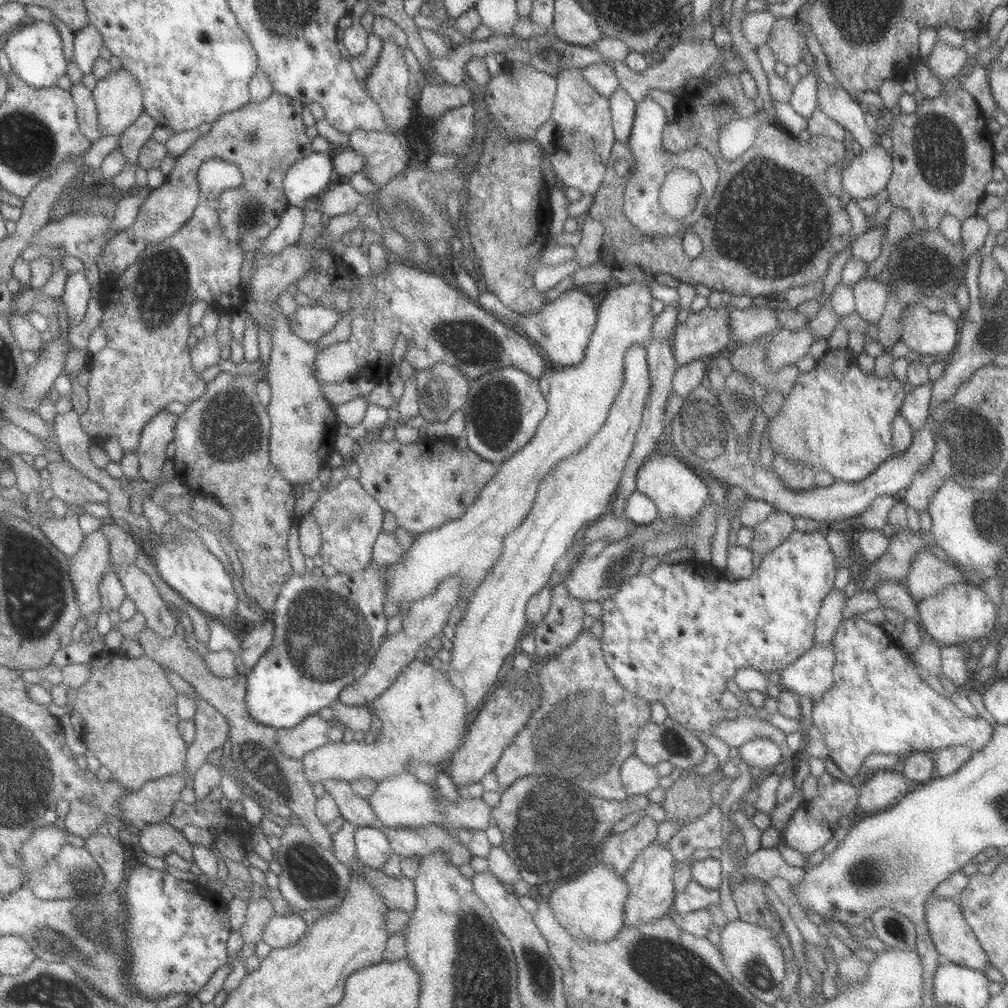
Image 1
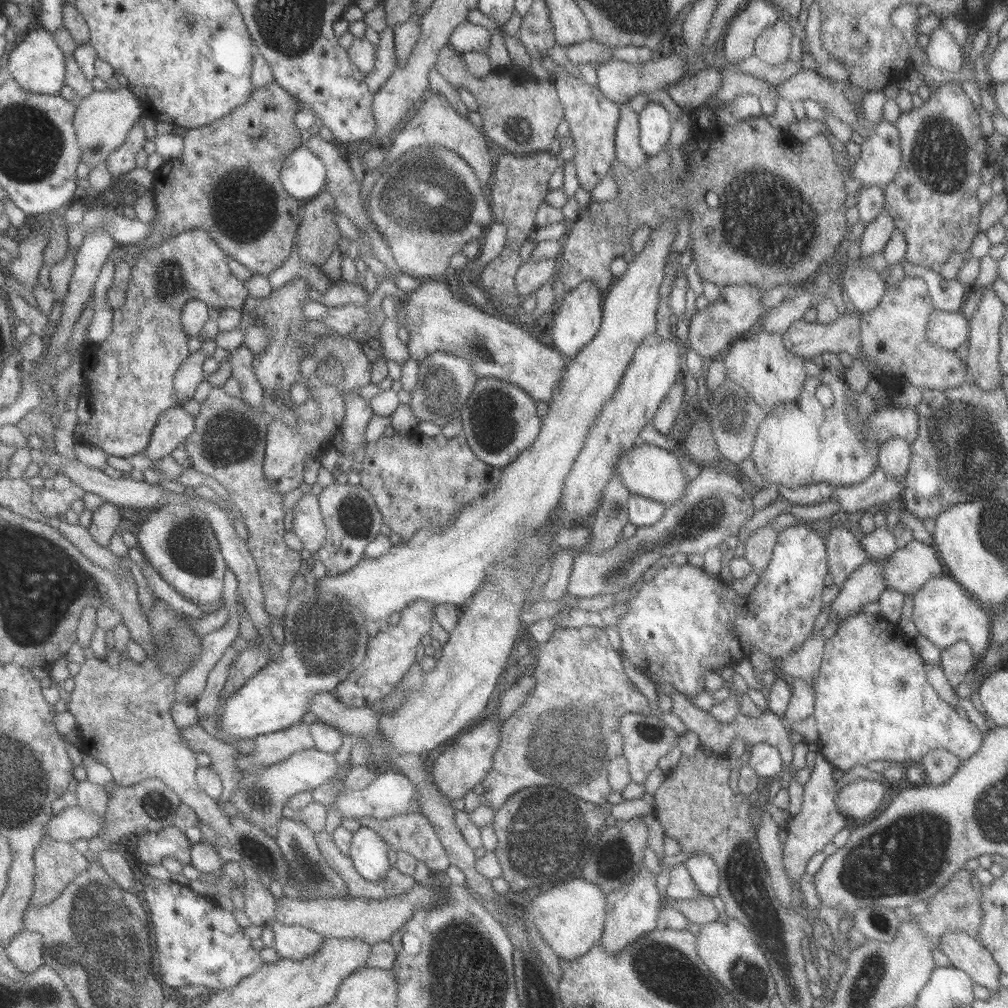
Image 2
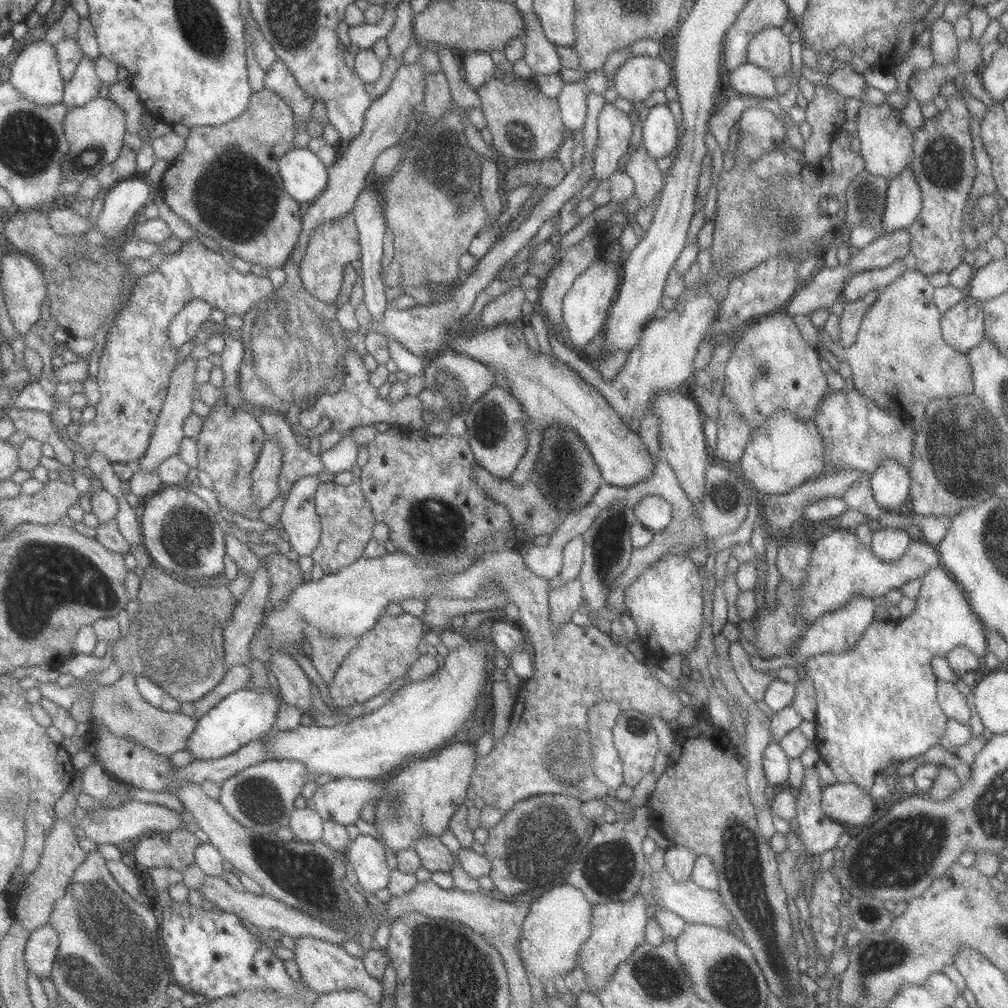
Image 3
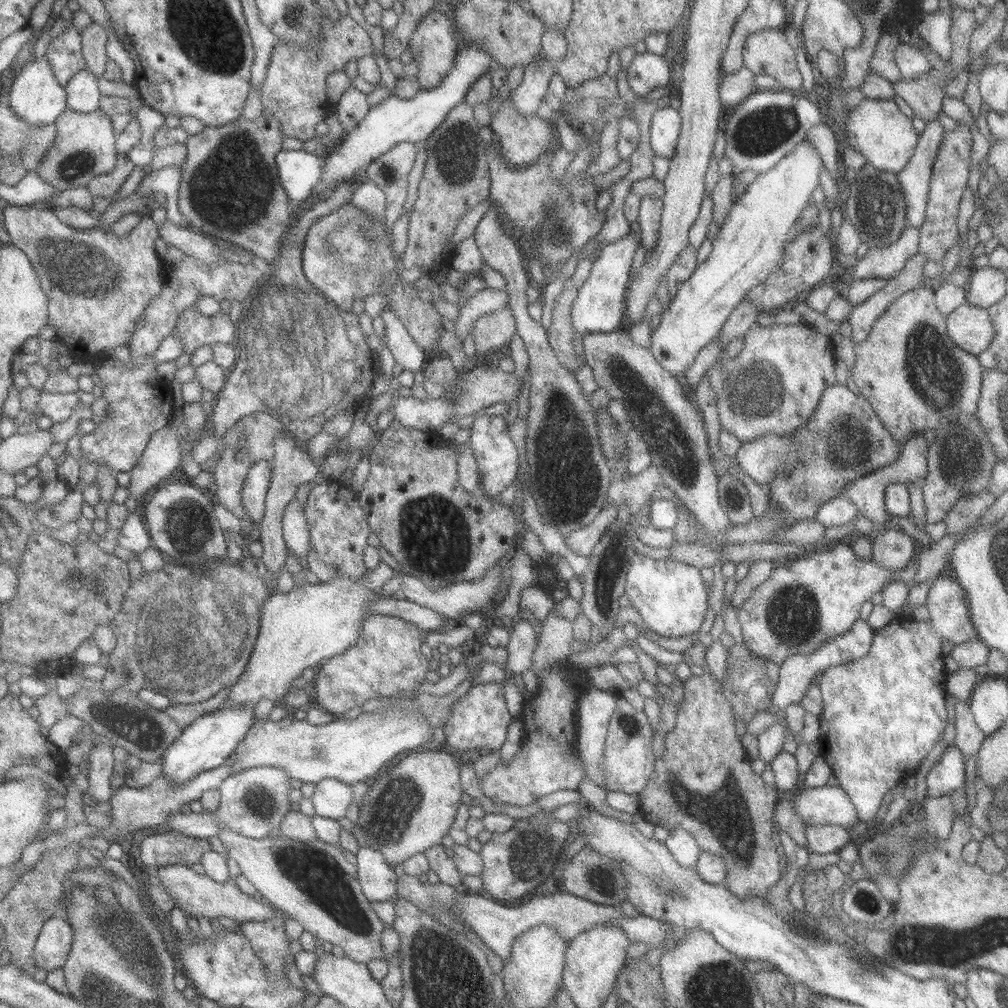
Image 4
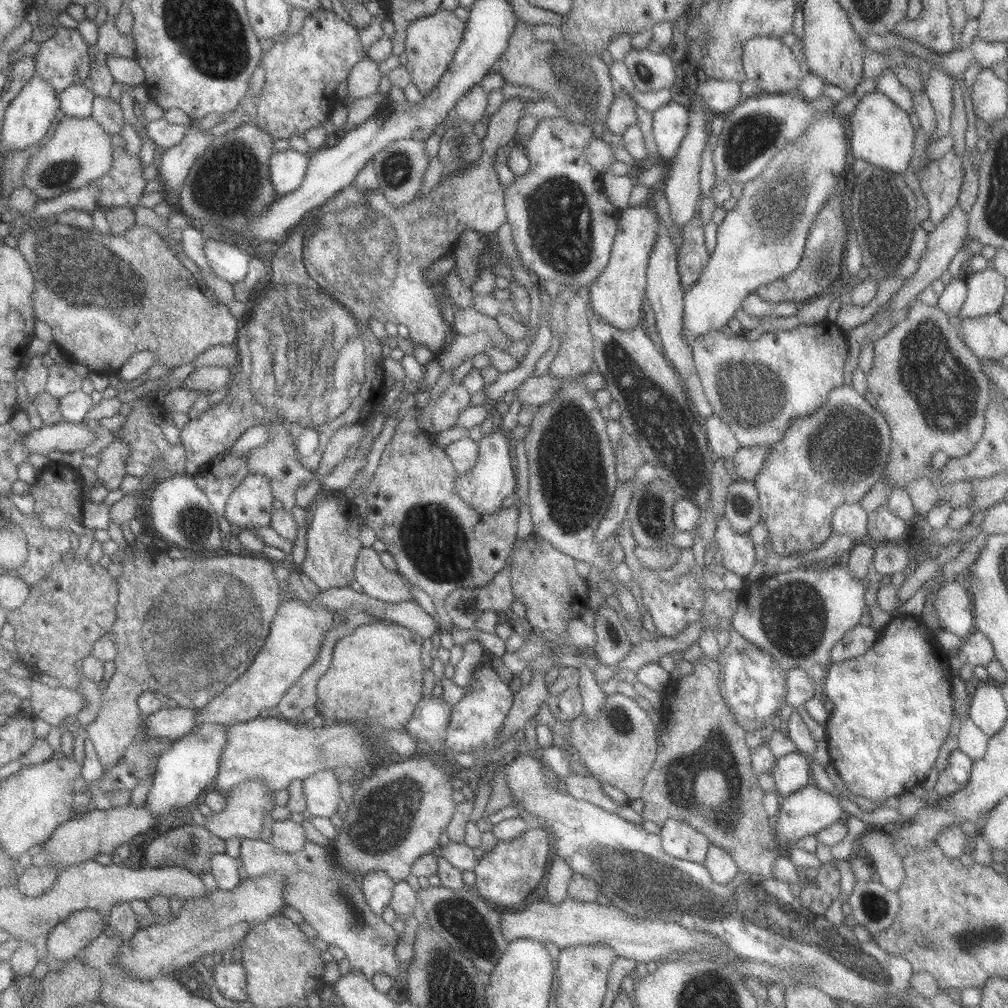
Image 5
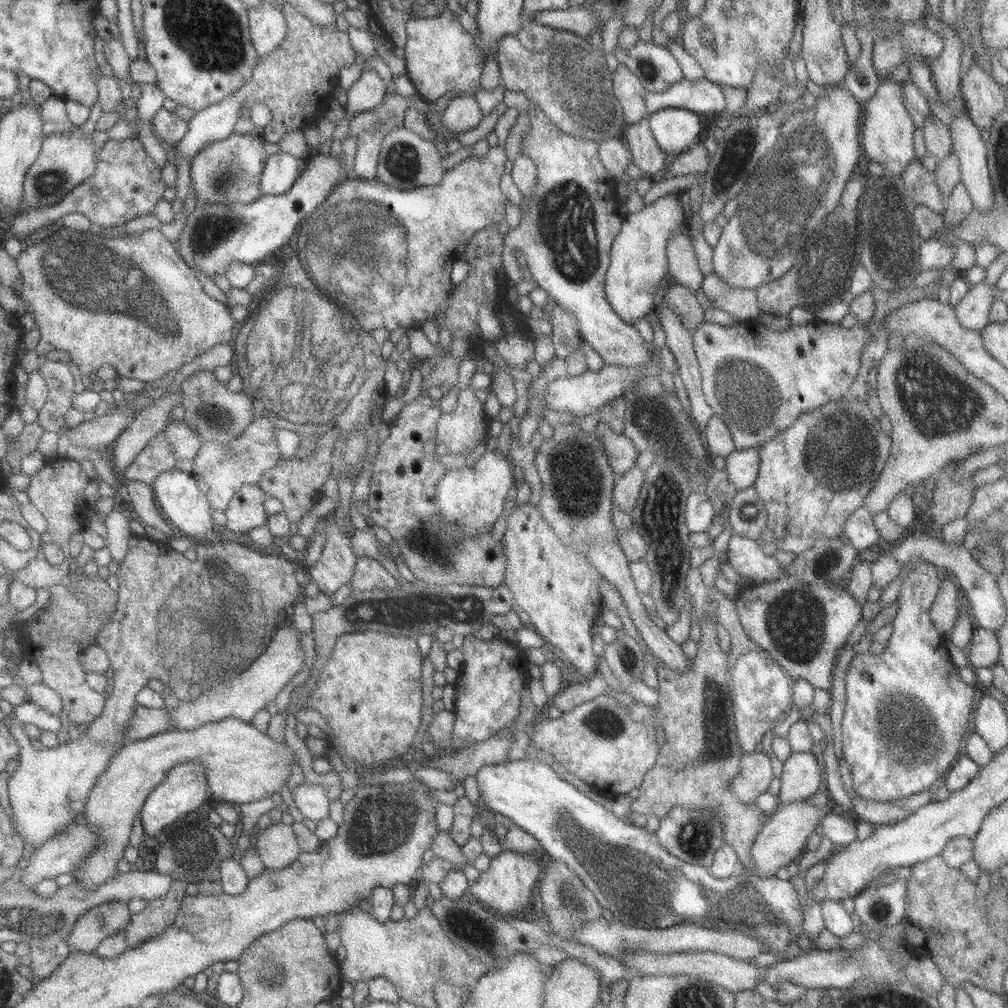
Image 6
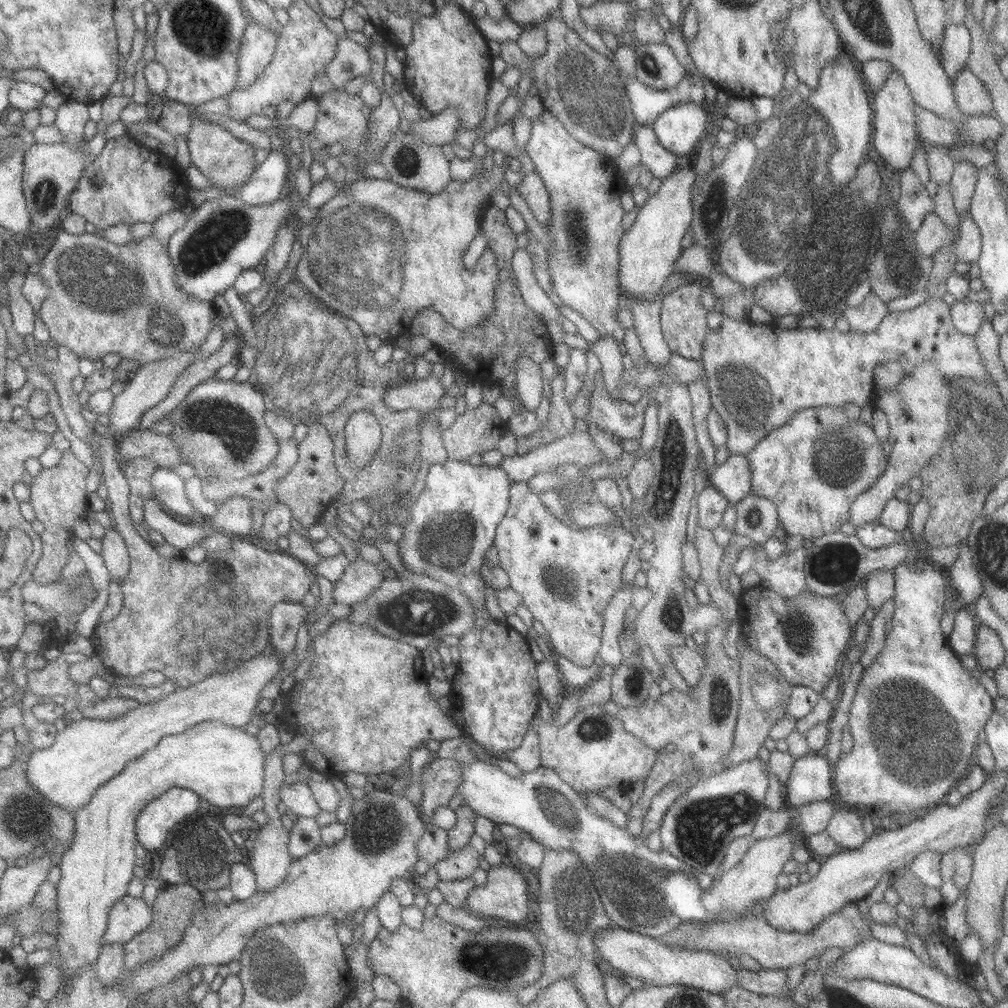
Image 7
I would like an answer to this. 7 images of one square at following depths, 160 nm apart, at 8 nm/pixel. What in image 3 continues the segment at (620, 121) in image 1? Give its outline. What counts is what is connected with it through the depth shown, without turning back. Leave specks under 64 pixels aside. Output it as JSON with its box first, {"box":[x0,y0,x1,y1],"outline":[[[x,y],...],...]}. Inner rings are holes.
{"box":[625,143,665,209],"outline":[[[641,143],[633,151],[633,155],[627,159],[625,174],[634,184],[631,196],[637,198],[638,208],[643,209],[651,204],[664,185],[665,173],[657,168],[655,159],[644,151]]]}

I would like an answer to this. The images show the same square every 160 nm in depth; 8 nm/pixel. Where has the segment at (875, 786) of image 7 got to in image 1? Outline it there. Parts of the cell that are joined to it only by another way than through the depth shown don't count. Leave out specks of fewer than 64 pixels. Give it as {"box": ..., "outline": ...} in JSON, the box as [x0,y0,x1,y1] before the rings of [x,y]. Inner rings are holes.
{"box":[811,583,995,778],"outline":[[[957,583],[942,588],[942,591],[927,597],[916,603],[919,613],[919,622],[931,641],[939,647],[965,644],[967,640],[983,638],[993,629],[995,619],[995,608],[989,597],[972,584]],[[853,617],[851,619],[842,618],[831,637],[830,647],[833,653],[833,666],[831,667],[832,683],[821,695],[821,698],[812,704],[811,722],[813,723],[812,726],[823,738],[823,743],[827,750],[827,757],[846,777],[853,778],[859,771],[859,767],[861,767],[863,761],[865,761],[865,758],[871,754],[891,755],[902,759],[913,753],[934,754],[936,751],[941,750],[941,748],[947,748],[949,746],[965,746],[971,753],[976,753],[989,741],[992,726],[983,718],[978,717],[974,720],[973,718],[968,718],[967,715],[961,713],[949,699],[933,691],[933,689],[923,681],[921,676],[916,673],[913,665],[908,662],[907,657],[903,657],[903,654],[899,653],[900,646],[896,645],[895,641],[893,641],[880,625],[867,622],[861,617]]]}

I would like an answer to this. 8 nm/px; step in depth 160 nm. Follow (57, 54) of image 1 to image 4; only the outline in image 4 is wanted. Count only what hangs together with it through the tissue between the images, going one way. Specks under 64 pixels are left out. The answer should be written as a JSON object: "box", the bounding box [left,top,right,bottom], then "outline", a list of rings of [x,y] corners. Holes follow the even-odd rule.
{"box":[10,55,69,126],"outline":[[[46,55],[36,61],[33,59],[18,73],[12,84],[10,105],[23,122],[32,124],[32,126],[56,124],[58,118],[62,116],[62,112],[69,108],[67,92],[55,76],[54,69]]]}

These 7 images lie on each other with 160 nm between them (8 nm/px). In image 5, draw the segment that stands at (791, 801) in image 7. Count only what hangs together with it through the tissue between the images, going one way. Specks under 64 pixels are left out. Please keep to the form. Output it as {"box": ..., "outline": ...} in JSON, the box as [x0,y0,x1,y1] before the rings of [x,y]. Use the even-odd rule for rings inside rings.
{"box":[771,752,809,798],"outline":[[[798,752],[781,756],[771,772],[771,782],[775,784],[775,792],[780,798],[794,794],[809,782],[808,760]]]}

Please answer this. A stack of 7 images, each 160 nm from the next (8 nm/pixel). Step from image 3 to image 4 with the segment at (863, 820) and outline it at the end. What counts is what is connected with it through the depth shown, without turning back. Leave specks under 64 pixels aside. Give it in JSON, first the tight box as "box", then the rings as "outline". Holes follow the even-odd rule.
{"box":[792,786,859,828],"outline":[[[839,786],[809,788],[792,793],[793,809],[805,826],[840,826],[849,828],[859,820],[855,809]]]}

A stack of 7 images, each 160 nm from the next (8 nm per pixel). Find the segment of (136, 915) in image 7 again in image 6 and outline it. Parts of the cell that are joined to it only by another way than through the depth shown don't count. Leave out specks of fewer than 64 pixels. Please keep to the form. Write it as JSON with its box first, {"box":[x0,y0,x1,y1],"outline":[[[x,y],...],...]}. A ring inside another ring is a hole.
{"box":[68,901,132,953],"outline":[[[127,901],[105,903],[91,908],[77,919],[68,941],[73,950],[93,953],[106,938],[126,930],[132,915]]]}

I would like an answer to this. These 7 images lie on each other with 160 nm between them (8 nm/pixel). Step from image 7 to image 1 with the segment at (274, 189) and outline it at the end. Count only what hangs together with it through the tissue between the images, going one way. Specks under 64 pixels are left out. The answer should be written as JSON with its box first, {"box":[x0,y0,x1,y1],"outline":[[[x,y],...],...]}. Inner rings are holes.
{"box":[284,153,335,209],"outline":[[[311,153],[287,171],[284,190],[291,205],[305,209],[309,199],[318,199],[335,182],[333,153]]]}

